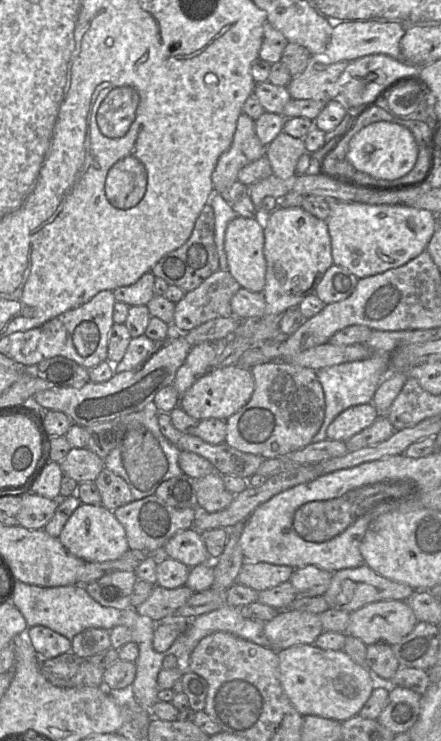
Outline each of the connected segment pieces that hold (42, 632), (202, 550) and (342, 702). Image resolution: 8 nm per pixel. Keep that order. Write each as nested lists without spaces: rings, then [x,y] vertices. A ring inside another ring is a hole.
[[[45,626],[29,627],[25,635],[41,660],[54,658],[72,649],[71,640]]]
[[[193,527],[171,537],[163,546],[162,556],[177,560],[189,568],[209,561],[209,554],[201,533]]]
[[[296,645],[277,651],[284,693],[303,717],[315,715],[344,722],[358,715],[377,685],[367,666],[356,664],[343,650],[322,650],[316,645]]]

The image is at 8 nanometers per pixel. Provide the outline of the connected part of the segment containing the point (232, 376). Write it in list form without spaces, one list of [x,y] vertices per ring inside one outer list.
[[[240,364],[211,369],[200,377],[180,399],[179,406],[198,421],[204,419],[227,420],[251,399],[255,390],[254,377],[249,368]]]

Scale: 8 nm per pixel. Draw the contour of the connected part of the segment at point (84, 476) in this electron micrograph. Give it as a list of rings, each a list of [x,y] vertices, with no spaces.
[[[72,448],[60,466],[64,476],[78,483],[94,482],[105,468],[105,461],[88,448]]]

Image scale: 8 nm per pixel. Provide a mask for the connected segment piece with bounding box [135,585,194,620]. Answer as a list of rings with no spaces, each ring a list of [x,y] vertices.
[[[155,585],[148,599],[137,606],[135,610],[142,616],[161,620],[172,616],[180,607],[185,605],[193,594],[194,592],[186,586],[164,589]]]

